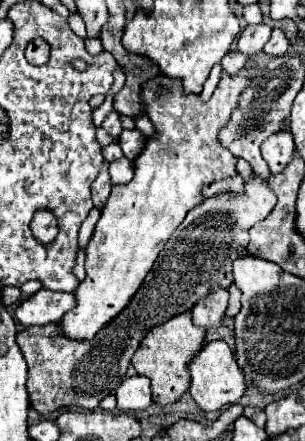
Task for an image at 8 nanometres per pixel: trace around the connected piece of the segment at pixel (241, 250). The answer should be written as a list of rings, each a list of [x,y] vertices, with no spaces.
[[[252,175],[250,179],[246,179],[244,189],[246,189],[244,193],[218,193],[216,197],[202,201],[198,207],[194,207],[186,215],[186,219],[180,223],[180,227],[172,233],[170,241],[160,251],[158,259],[154,261],[138,293],[132,297],[130,305],[110,325],[106,325],[92,341],[72,341],[60,333],[60,327],[56,323],[50,323],[44,327],[26,327],[22,333],[16,335],[18,347],[28,363],[26,389],[28,389],[28,399],[30,399],[32,409],[36,409],[40,415],[46,415],[46,413],[52,413],[56,409],[70,407],[70,405],[90,409],[90,411],[96,409],[106,395],[116,393],[118,385],[122,383],[128,371],[130,359],[134,351],[140,347],[140,341],[150,329],[150,325],[154,327],[174,315],[190,311],[192,305],[210,291],[210,287],[214,285],[228,287],[232,283],[232,261],[246,253],[248,229],[254,223],[262,221],[276,205],[276,195],[268,187],[268,183],[262,181],[258,175]]]

